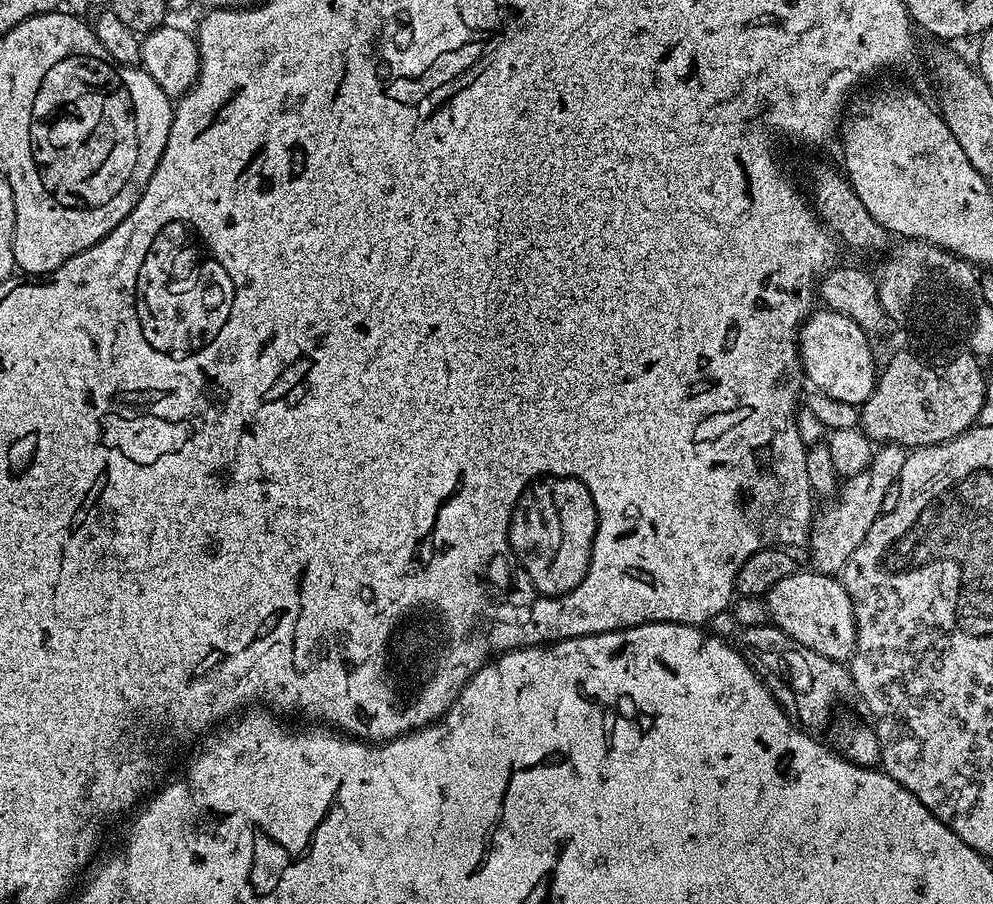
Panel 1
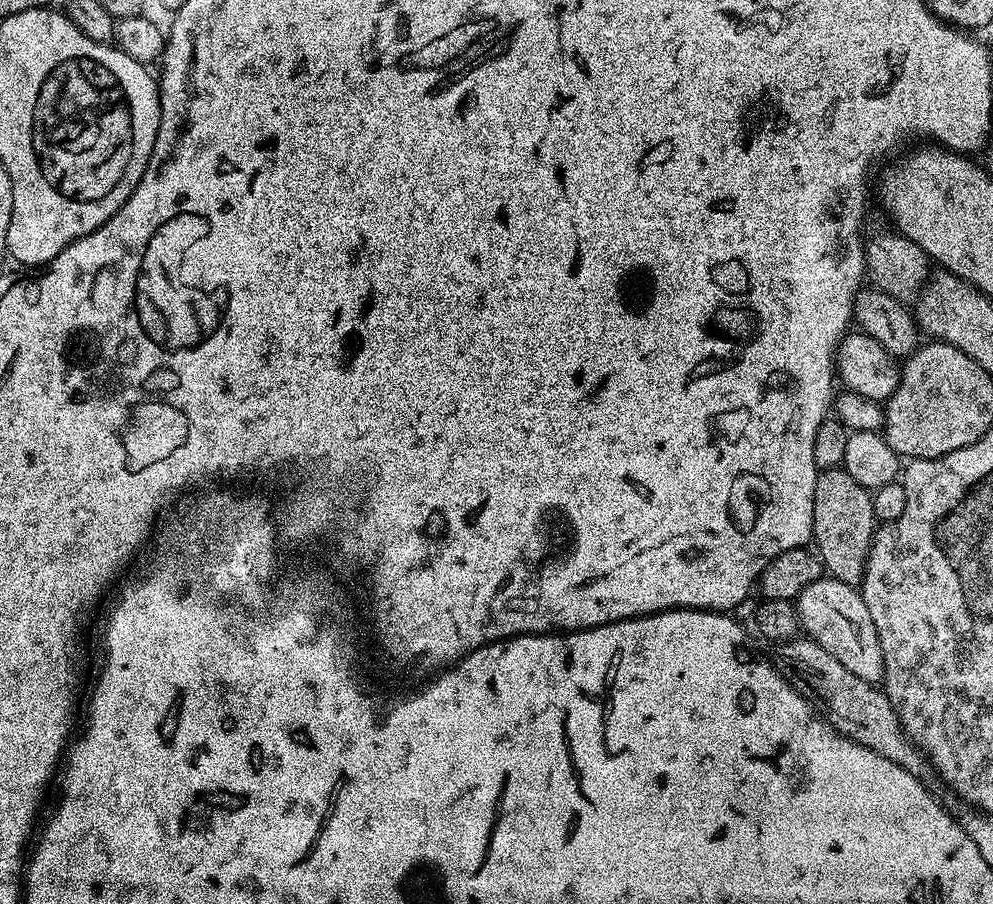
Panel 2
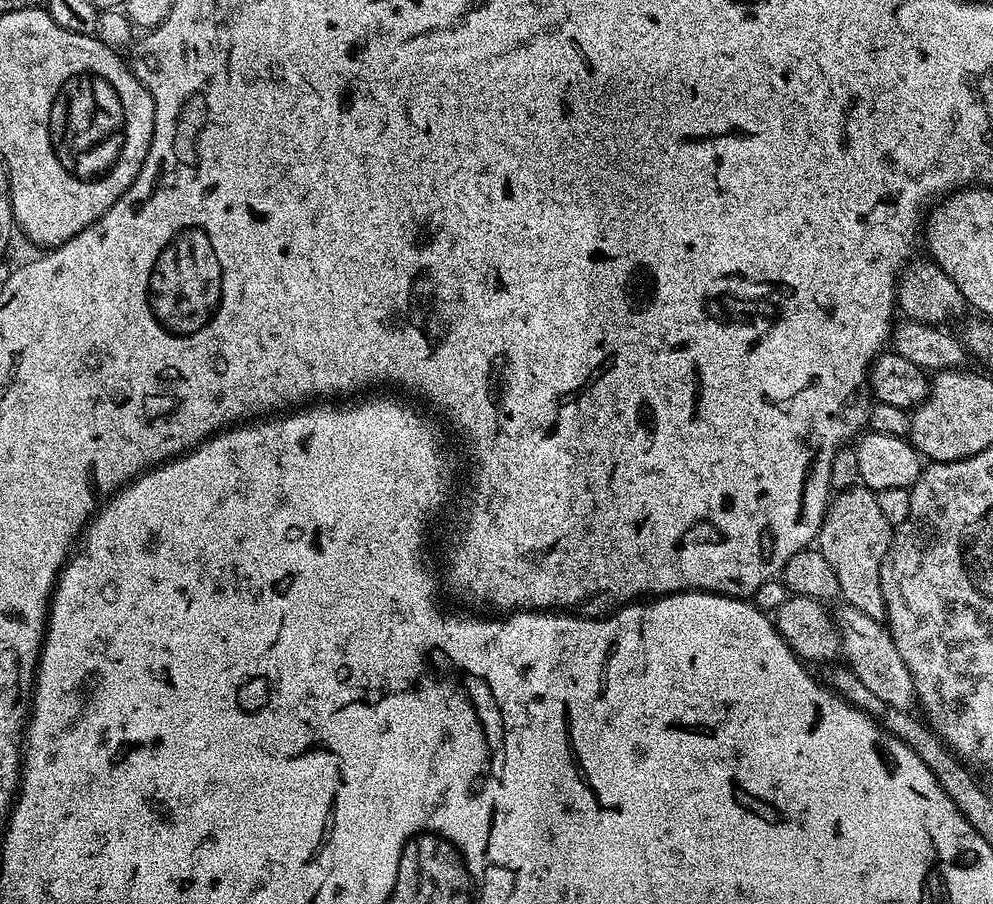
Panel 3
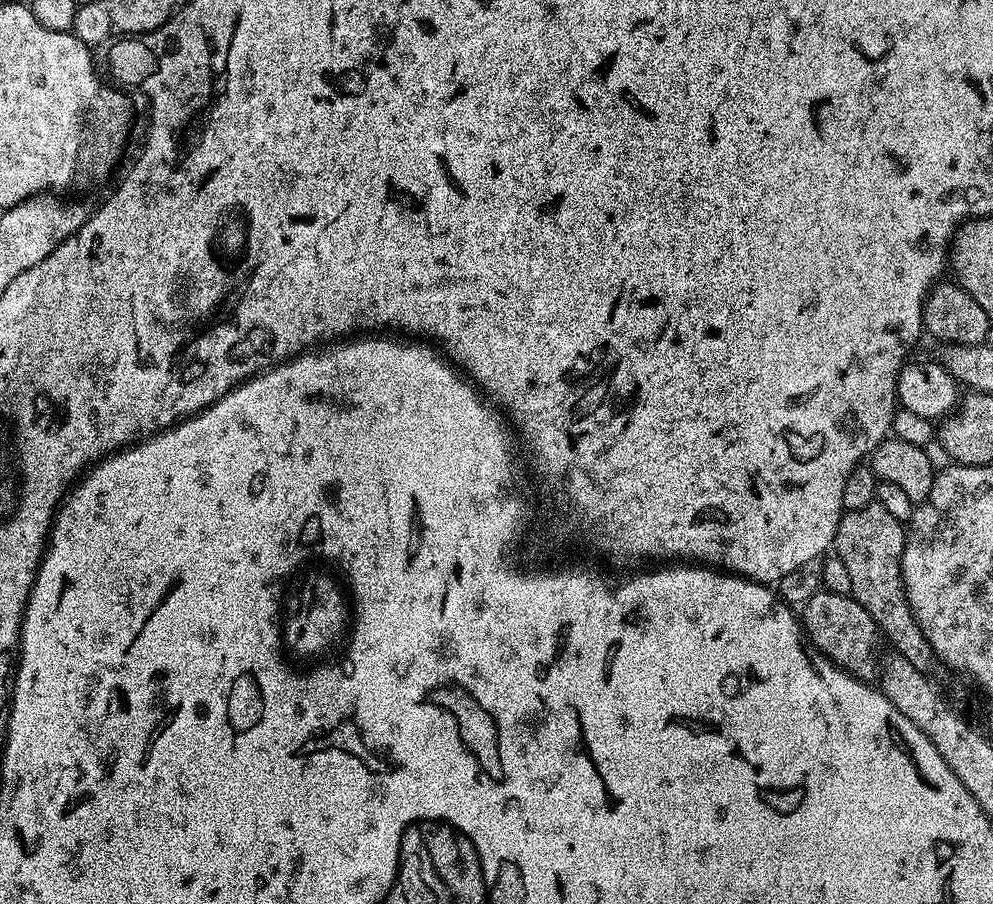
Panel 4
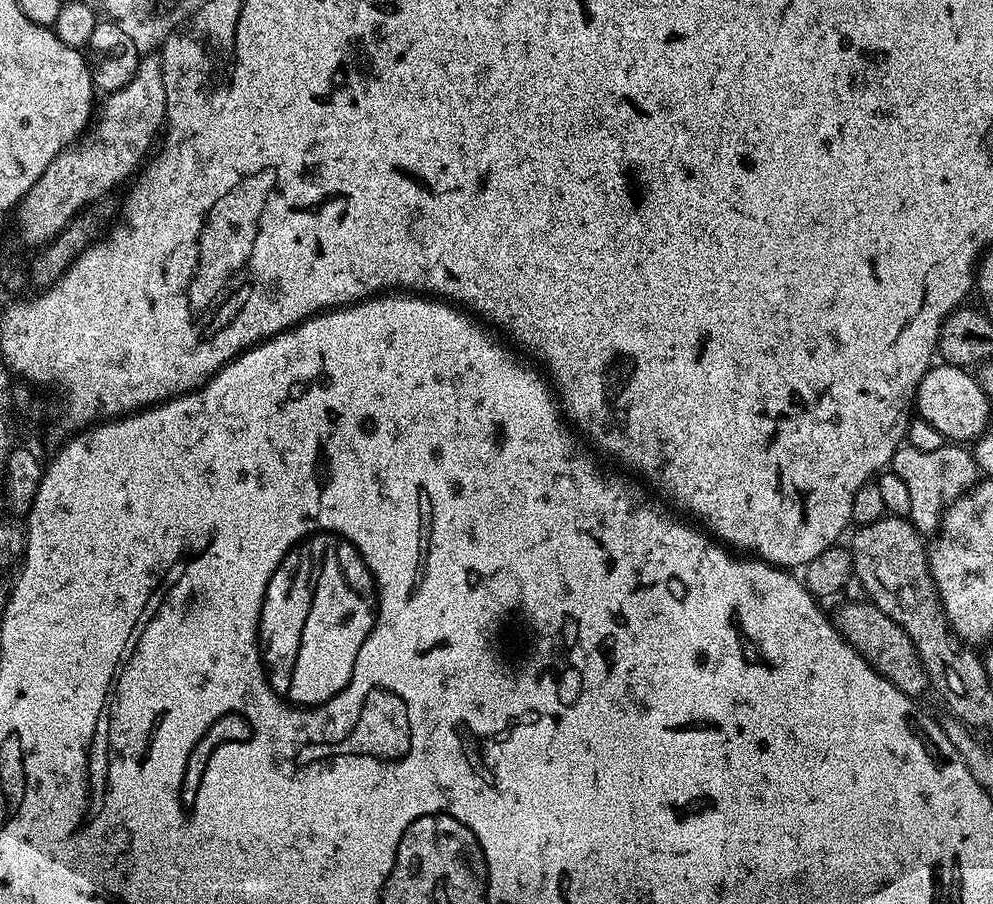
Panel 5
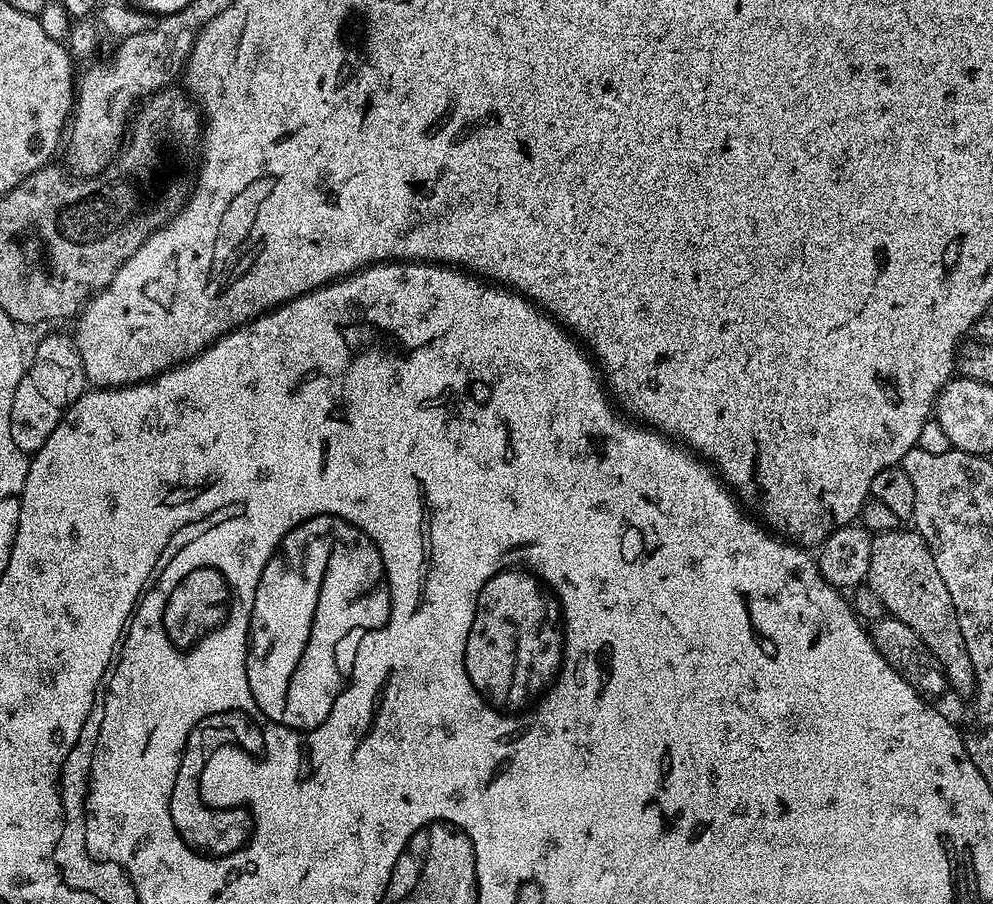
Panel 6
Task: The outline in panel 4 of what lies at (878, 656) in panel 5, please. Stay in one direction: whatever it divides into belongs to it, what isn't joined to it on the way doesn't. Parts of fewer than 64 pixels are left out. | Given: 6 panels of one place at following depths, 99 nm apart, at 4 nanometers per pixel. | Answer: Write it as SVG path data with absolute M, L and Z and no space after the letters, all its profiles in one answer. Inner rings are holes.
M819 590L801 607L801 627L809 643L821 651L820 654L843 668L857 680L872 682L877 679L880 666L876 658L878 642L882 633L866 608L851 595L838 595L827 590Z

